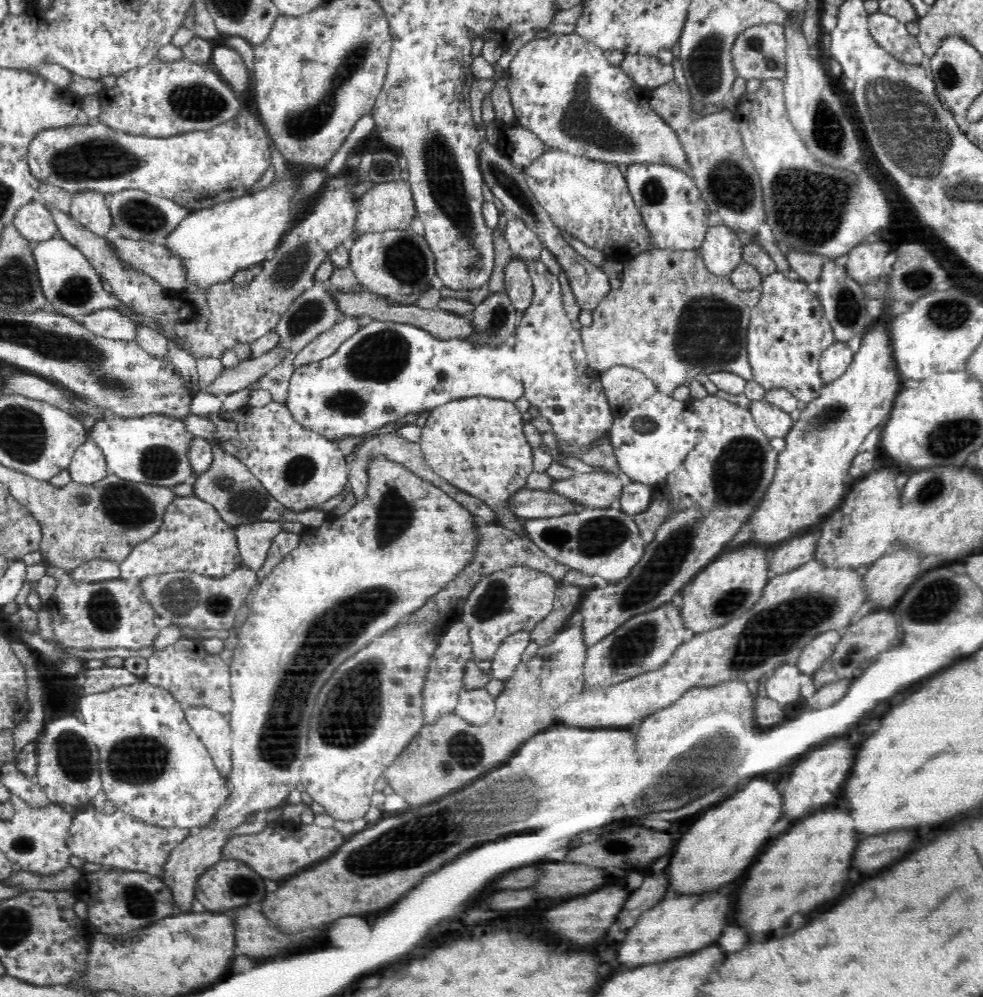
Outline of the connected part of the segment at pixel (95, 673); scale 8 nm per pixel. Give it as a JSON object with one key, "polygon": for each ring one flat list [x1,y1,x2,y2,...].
{"polygon":[[102,666,102,668,90,669,83,680,83,694,106,692,112,687,128,686,140,682,142,678,132,674,123,667]]}

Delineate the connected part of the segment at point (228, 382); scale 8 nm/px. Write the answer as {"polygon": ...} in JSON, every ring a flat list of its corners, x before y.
{"polygon":[[277,346,258,358,240,362,234,368,222,366,220,376,212,384,208,384,206,390,217,396,242,390,250,382,256,382,256,378,262,378,262,374,272,370,272,366,278,366,282,360,284,360,284,349]]}

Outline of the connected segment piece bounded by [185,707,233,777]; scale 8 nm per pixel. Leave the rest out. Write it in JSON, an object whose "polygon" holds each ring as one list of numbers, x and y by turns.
{"polygon":[[189,707,185,710,186,721,206,745,214,764,223,777,228,777,232,768,232,738,230,716,206,707]]}

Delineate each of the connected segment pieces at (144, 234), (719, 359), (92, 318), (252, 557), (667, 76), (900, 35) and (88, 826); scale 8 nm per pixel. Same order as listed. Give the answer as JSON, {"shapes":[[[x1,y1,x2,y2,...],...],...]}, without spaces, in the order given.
{"shapes":[[[136,189,113,192,110,196,111,215,113,224,119,229,120,237,132,240,145,240,157,243,166,239,189,214,190,210,173,200,163,199,161,196]],[[698,249,646,251,636,259,623,262,620,281,620,288,611,289,592,310,592,324,581,330,590,367,600,372,617,364,636,368,654,381,658,391,670,396,675,388,687,384,686,378,696,378,700,372,730,371,746,380,753,378,747,357,747,330,753,308,761,299,761,288,742,291,734,286,729,275,710,272]],[[100,308,89,315,77,318,90,332,112,340,134,341,137,326,116,309]],[[262,521,235,527,237,547,243,560,243,567,256,572,265,565,272,540,282,530,279,521]],[[625,55,620,62,620,68,634,79,638,86,650,90,674,81,672,63,663,63,657,55]],[[880,12,869,14,869,33,896,60,916,66,925,66,927,63,917,36,910,35,906,26,894,17]],[[89,806,74,815,66,837,67,847,85,862,110,866,111,870,146,872,155,877,165,874,164,866,174,850,188,835,189,828,162,828,128,816,122,811,104,814]]]}

